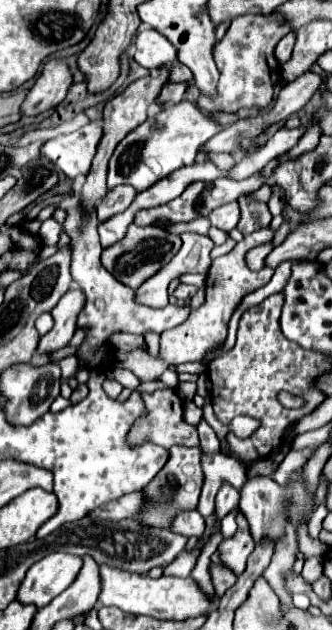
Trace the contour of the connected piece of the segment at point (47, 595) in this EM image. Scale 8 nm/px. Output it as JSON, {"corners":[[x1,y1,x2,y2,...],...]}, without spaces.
{"corners":[[50,553,30,567,22,587,18,589,18,601,34,603,36,607,48,605,76,579,82,569,82,557,68,553]]}

